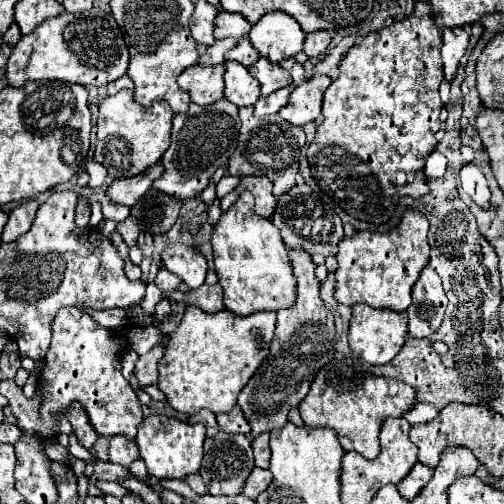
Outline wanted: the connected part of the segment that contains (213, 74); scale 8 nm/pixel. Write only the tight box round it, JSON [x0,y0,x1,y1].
[178,64,224,106]

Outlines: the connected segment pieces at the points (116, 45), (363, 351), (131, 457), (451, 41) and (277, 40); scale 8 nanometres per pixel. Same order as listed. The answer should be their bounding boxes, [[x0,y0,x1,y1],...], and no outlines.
[[6,8,128,88],[348,306,408,364],[108,436,138,468],[442,28,468,82],[248,11,304,62]]

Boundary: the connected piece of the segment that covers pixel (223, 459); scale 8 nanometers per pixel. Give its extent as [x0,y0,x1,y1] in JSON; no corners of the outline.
[200,432,254,494]

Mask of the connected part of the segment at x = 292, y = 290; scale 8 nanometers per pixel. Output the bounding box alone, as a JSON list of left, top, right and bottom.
[212,192,296,316]

